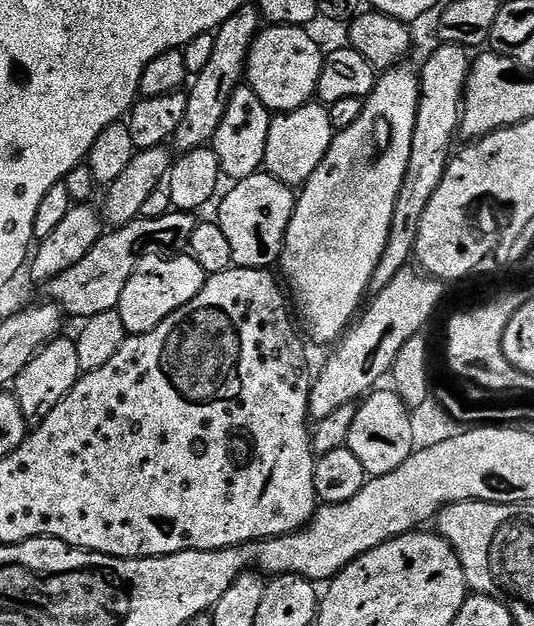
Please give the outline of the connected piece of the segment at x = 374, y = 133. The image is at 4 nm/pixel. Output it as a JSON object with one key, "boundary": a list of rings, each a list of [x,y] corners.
{"boundary":[[[408,65],[388,68],[377,78],[374,89],[364,100],[358,121],[354,121],[350,129],[333,134],[332,144],[322,165],[314,169],[299,192],[292,220],[286,229],[284,252],[280,254],[279,266],[284,267],[284,275],[288,278],[287,290],[291,302],[300,306],[298,319],[303,334],[309,340],[312,338],[316,343],[335,344],[357,318],[369,294],[374,269],[378,269],[382,249],[386,249],[386,237],[390,237],[394,201],[398,201],[398,193],[410,165],[410,145],[414,141],[419,100],[419,74],[415,70],[411,71]]]}

